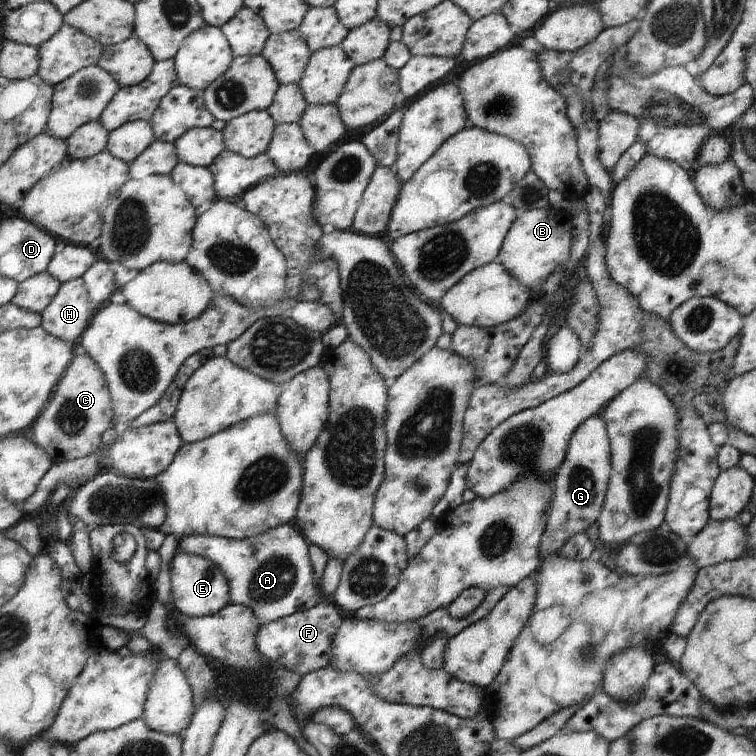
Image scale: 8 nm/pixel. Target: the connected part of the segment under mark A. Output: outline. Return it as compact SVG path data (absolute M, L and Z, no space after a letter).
M289 524L268 530L260 536L244 540L231 540L223 537L209 535L189 535L179 541L180 550L184 553L196 554L212 562L224 574L228 582L230 603L246 606L263 624L274 622L280 618L288 617L296 612L302 613L319 604L324 597L324 592L314 579L314 570L310 561L308 541L295 528Z

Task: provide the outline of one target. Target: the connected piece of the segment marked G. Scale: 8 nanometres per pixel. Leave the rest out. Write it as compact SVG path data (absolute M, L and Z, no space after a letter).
M597 416L584 420L572 434L566 458L552 478L552 499L548 521L539 546L541 559L563 549L564 544L578 532L587 532L598 521L610 481L611 451L605 423Z

